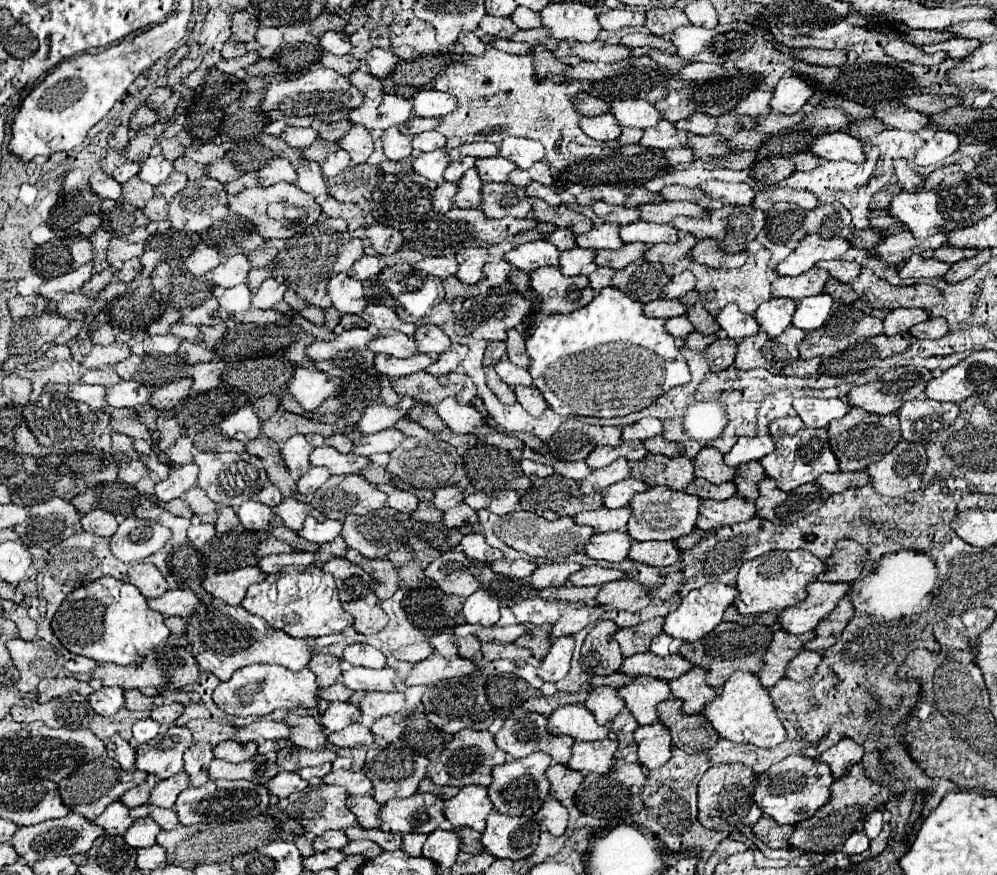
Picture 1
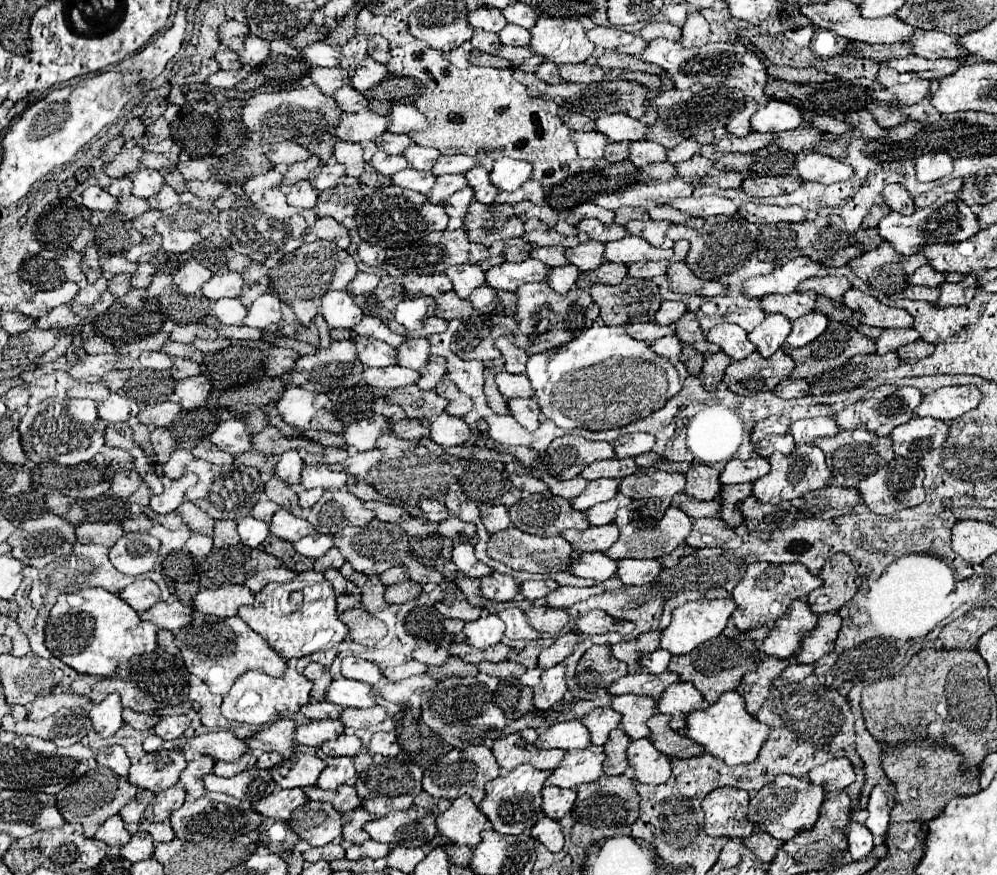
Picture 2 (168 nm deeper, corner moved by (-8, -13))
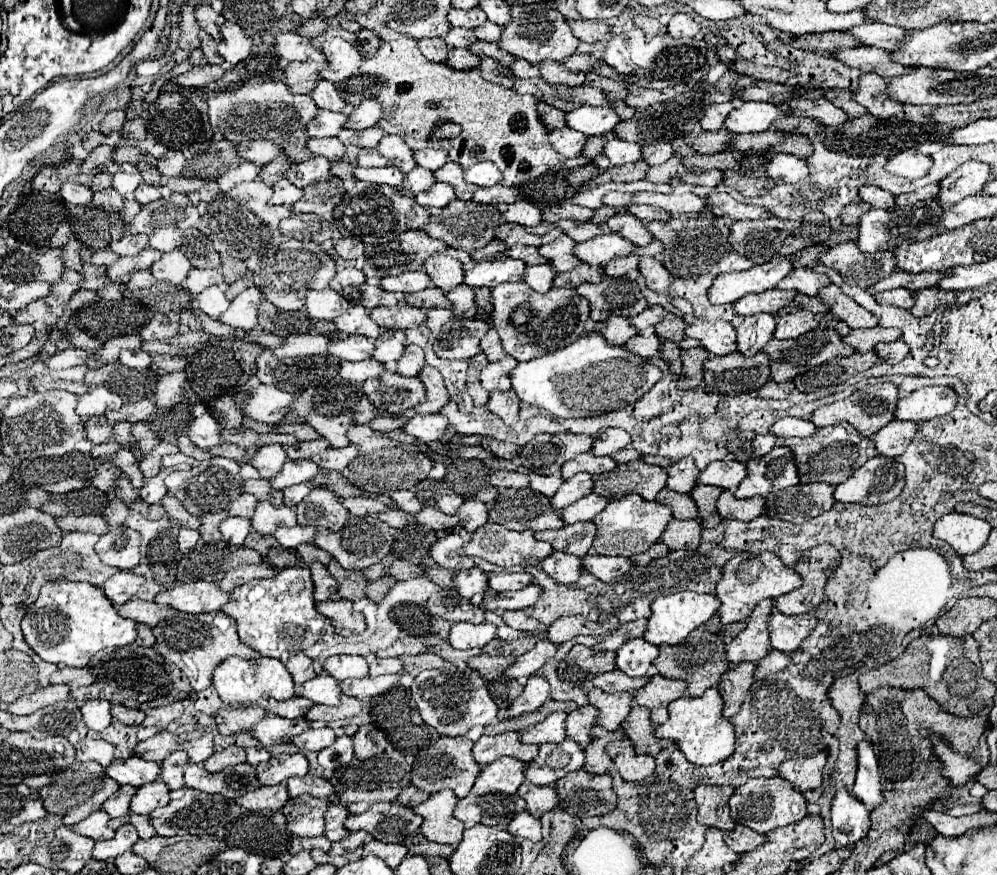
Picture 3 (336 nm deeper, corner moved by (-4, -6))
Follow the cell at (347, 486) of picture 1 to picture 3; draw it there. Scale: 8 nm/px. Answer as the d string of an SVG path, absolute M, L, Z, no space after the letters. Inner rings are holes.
M313 488L297 506L297 522L301 526L325 526L327 530L337 532L347 518L349 512L343 508L341 498L325 488Z

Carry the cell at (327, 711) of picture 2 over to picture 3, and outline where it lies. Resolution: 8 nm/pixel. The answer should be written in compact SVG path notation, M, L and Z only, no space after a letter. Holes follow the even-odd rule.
M293 696L289 700L265 700L263 708L267 714L275 714L275 716L283 716L283 718L301 718L309 708L311 708L311 700L305 700L301 696Z

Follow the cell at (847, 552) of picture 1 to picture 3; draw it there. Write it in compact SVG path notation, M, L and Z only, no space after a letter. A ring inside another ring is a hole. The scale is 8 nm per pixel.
M819 544L801 554L801 560L793 570L801 576L803 584L785 596L775 598L775 608L781 614L805 614L813 612L825 600L825 582L837 566L839 552L831 544Z

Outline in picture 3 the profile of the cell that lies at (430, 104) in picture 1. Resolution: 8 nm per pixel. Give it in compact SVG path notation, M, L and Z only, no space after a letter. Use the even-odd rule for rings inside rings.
M363 100L359 106L349 108L347 112L347 124L343 128L349 130L365 130L381 120L381 106L375 100Z

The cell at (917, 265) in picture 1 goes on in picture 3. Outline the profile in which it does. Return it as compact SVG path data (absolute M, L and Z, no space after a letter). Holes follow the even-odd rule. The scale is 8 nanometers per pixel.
M895 288L895 290L879 292L873 298L877 304L891 304L891 306L905 308L905 310L909 310L913 306L913 292L907 288Z

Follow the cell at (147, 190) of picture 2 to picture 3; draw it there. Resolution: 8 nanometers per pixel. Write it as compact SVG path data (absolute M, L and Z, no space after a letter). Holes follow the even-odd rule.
M121 164L117 168L117 172L113 174L111 186L113 190L117 190L121 196L129 196L131 192L135 192L135 188L141 184L141 172L133 166L133 164Z

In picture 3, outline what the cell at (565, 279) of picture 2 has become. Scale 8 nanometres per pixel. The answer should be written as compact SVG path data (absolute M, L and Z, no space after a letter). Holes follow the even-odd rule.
M549 264L527 266L527 274L523 274L523 282L539 294L547 294L553 288L553 278L555 278L555 272L551 270Z

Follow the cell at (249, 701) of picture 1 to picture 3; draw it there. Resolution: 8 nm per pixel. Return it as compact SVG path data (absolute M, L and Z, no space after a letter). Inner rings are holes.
M227 658L215 668L213 686L219 692L225 706L253 706L255 702L267 700L267 698L287 700L295 696L293 678L287 672L285 664L277 658L257 658L257 666L255 666L255 660Z

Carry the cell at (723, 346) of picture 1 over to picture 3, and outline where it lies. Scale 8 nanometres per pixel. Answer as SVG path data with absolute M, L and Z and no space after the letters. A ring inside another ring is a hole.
M703 348L681 350L683 372L677 378L679 388L697 388L703 382L703 362L707 360L707 356L709 354Z

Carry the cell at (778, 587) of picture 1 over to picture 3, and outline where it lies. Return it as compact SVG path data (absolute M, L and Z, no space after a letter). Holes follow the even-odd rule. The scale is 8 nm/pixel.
M761 552L761 554L735 554L731 560L725 562L723 566L723 576L717 582L715 596L719 598L719 618L721 624L731 624L731 622L741 622L747 620L747 616L753 612L753 608L765 600L765 598L777 598L783 596L795 588L801 586L801 578L787 568L773 552Z

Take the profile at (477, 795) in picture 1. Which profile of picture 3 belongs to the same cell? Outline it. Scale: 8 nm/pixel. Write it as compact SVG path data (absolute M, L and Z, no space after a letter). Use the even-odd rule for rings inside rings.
M441 790L431 794L425 802L413 808L415 814L423 818L421 834L431 842L441 842L457 846L463 836L463 822L453 818L453 810L459 798L451 790Z

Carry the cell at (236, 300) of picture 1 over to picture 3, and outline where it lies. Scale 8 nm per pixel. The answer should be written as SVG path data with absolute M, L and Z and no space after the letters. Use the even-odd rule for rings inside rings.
M207 288L205 292L197 294L195 306L211 318L219 318L225 312L225 308L229 306L229 300L225 298L225 294L219 288Z

